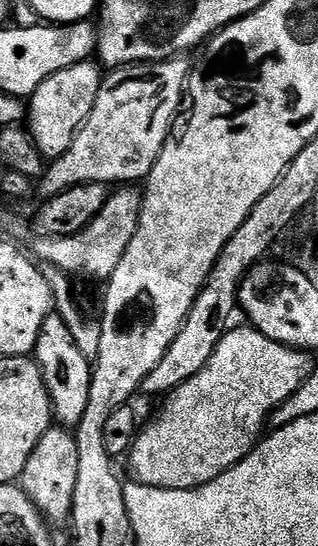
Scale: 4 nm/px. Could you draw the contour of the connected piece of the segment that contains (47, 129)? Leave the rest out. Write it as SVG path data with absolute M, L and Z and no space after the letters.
M89 59L50 75L50 79L42 82L32 94L30 112L26 121L36 145L45 158L61 157L74 143L80 128L94 111L94 105L102 88L100 72L102 72L101 66L95 60Z

